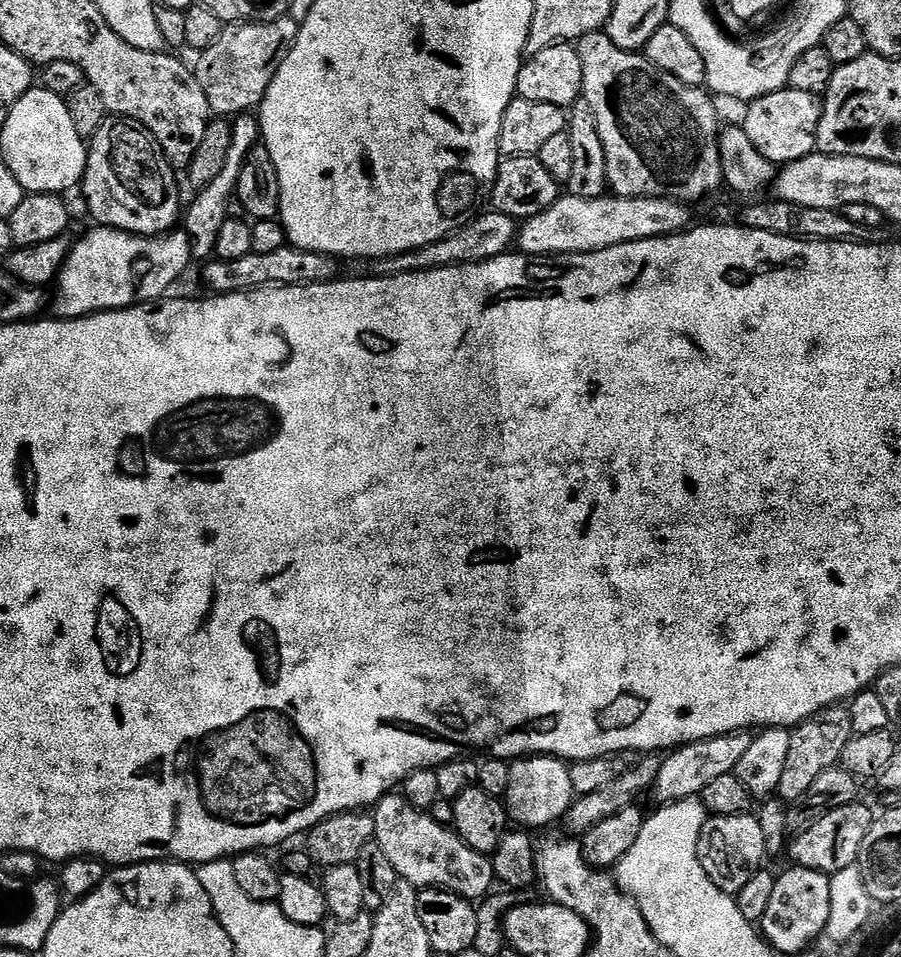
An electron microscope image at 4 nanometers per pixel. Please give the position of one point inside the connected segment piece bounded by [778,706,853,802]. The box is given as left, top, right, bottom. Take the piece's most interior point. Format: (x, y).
(817, 744)

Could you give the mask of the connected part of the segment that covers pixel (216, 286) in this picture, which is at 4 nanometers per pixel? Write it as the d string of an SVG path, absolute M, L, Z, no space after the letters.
M286 246L282 250L274 250L274 254L255 254L246 258L238 258L234 262L213 259L205 263L204 284L209 293L223 294L226 292L251 292L269 286L295 286L298 284L328 284L337 279L337 261L330 256L319 256L316 252L298 250Z

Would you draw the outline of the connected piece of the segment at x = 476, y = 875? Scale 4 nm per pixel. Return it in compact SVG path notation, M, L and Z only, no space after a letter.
M424 769L415 772L403 781L402 793L406 800L396 796L400 794L389 794L383 796L374 806L374 830L376 839L374 843L386 854L390 866L394 866L397 877L405 884L411 884L417 890L425 888L440 888L444 892L452 892L460 896L463 900L480 902L493 891L494 873L492 870L492 861L483 852L475 852L472 848L464 845L464 840L457 836L452 828L438 826L434 818L430 818L424 812L432 808L434 802L439 799L438 778L433 769Z

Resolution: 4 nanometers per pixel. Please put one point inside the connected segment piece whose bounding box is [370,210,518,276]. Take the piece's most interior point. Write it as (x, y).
(484, 239)

